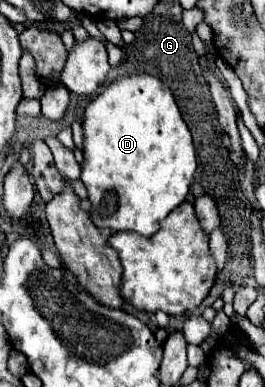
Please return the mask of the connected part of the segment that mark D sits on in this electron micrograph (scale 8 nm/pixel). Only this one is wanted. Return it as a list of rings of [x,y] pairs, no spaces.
[[[144,72],[118,76],[88,104],[82,126],[84,164],[80,178],[88,188],[88,198],[92,202],[92,222],[98,228],[132,230],[142,236],[152,236],[158,230],[160,220],[164,220],[178,204],[186,200],[198,168],[192,134],[180,114],[174,94],[160,78]]]

